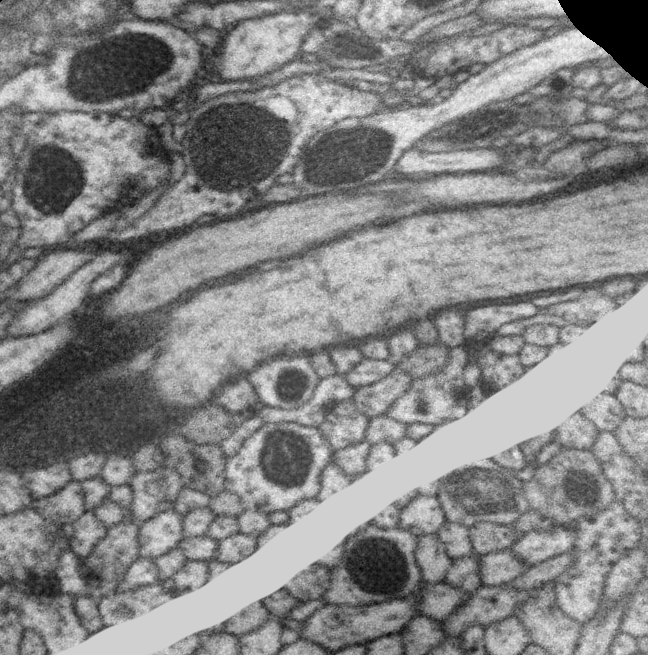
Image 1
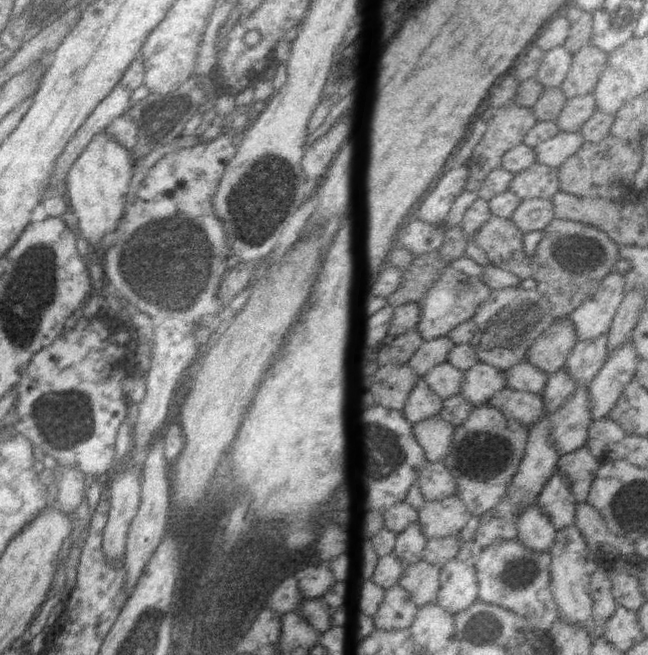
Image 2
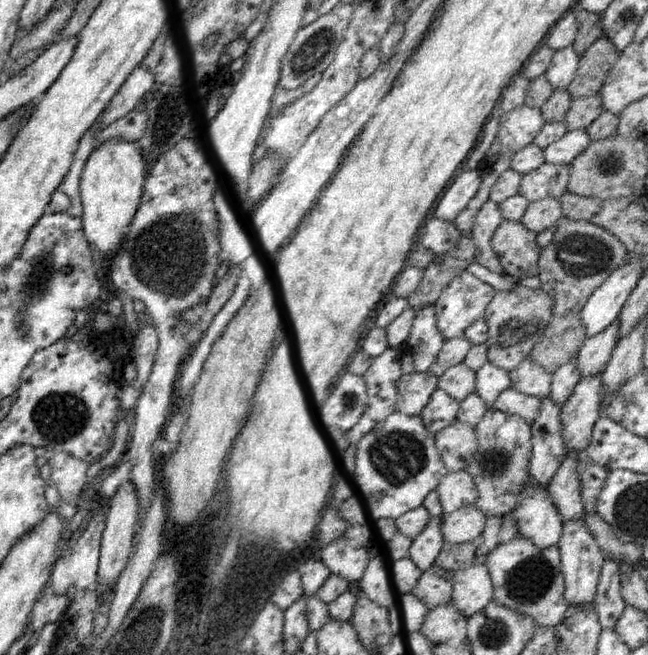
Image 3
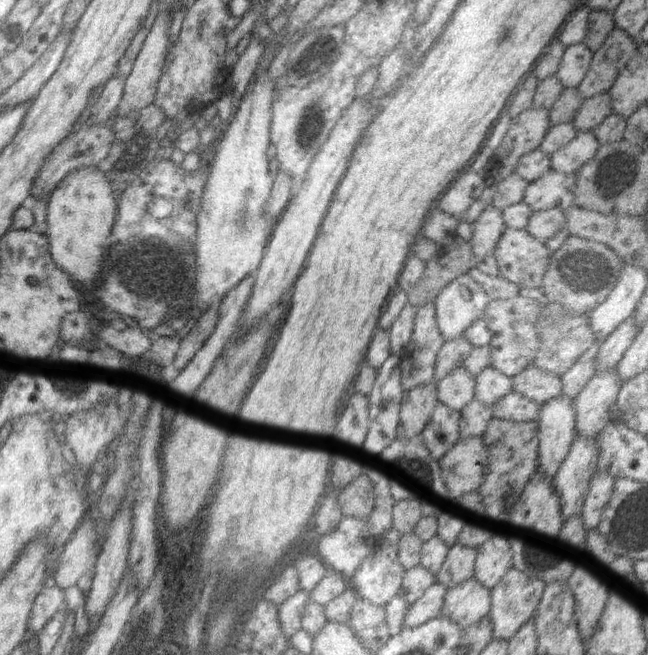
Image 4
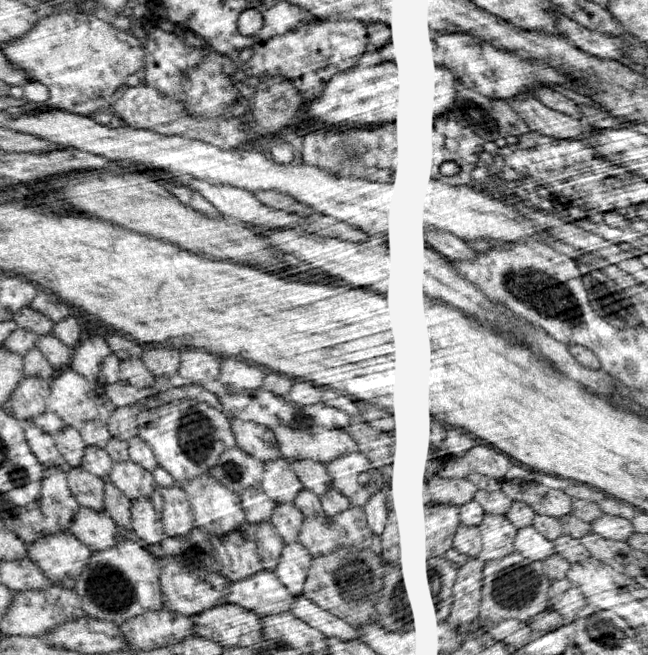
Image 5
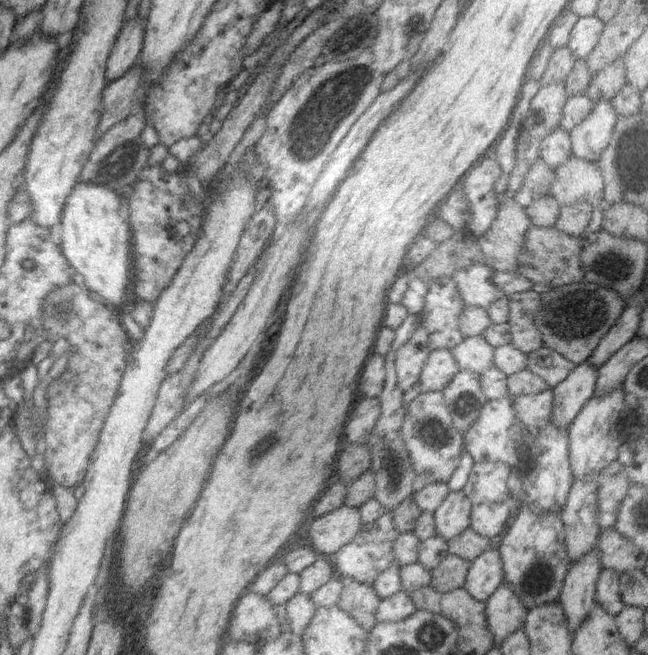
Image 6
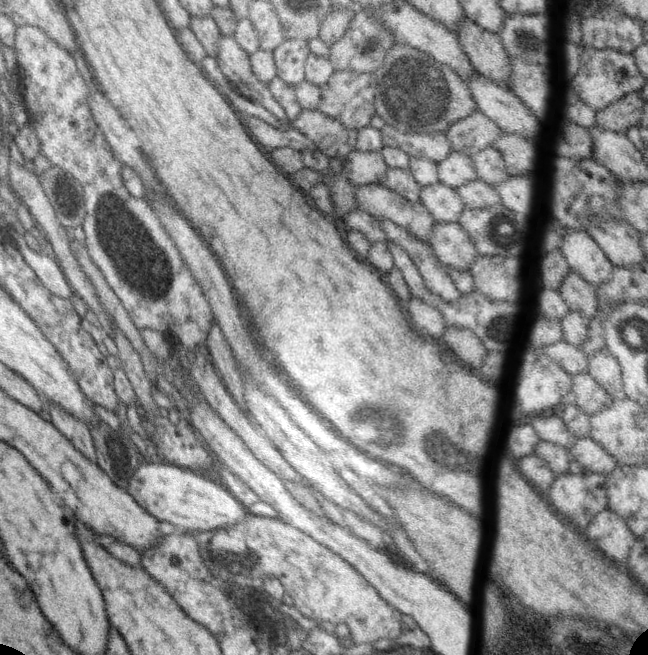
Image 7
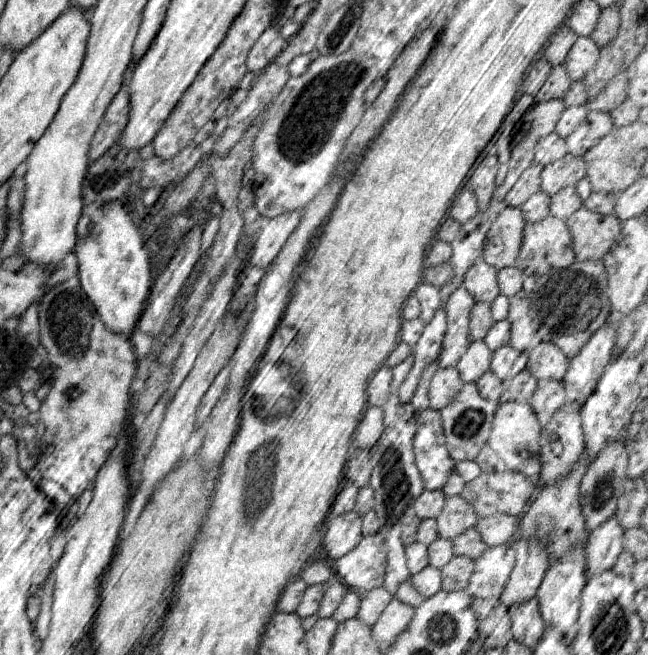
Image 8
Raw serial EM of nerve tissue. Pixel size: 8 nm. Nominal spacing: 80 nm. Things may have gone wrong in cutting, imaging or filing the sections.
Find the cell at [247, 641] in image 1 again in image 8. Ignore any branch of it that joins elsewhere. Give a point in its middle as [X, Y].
[491, 572]

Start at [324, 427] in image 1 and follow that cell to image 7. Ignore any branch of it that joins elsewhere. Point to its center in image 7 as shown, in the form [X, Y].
[454, 246]

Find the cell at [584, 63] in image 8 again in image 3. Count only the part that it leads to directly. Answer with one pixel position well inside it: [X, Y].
[564, 67]

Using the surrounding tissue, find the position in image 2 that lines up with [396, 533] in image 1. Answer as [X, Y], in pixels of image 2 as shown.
[475, 418]

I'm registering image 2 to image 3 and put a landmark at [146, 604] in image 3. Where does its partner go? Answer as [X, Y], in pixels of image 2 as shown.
[146, 608]

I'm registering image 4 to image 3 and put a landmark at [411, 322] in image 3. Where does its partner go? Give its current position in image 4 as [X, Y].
[408, 324]

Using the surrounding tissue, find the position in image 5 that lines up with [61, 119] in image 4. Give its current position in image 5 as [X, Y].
[513, 50]

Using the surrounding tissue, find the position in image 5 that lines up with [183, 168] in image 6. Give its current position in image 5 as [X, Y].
[478, 166]

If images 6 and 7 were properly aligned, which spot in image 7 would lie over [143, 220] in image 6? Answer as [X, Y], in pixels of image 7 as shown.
[162, 452]

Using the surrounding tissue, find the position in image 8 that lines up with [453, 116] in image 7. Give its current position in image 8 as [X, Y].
[556, 344]

